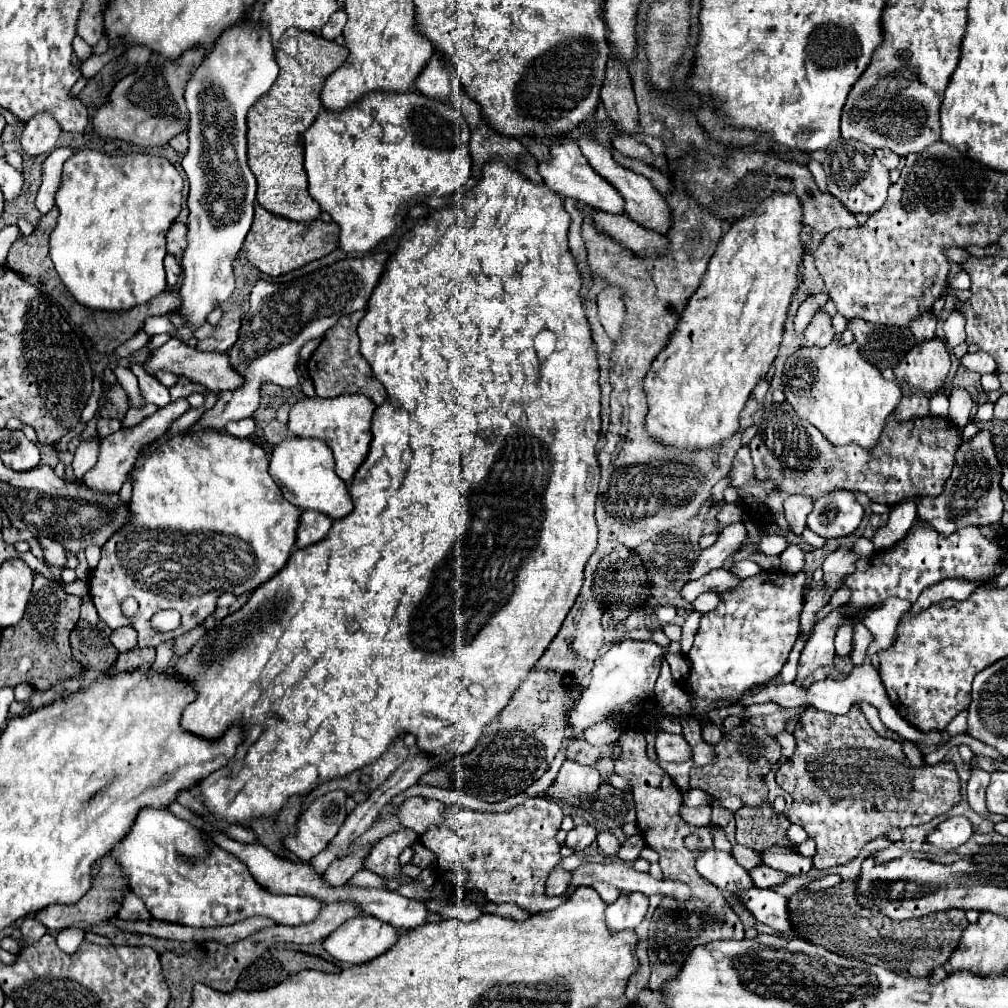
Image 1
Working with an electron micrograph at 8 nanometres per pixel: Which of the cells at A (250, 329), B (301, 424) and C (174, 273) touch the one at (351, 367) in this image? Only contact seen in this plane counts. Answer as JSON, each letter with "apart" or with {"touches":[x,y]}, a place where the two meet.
{"A":{"touches":[341,318]},"B":{"touches":[349,393]},"C":"apart"}

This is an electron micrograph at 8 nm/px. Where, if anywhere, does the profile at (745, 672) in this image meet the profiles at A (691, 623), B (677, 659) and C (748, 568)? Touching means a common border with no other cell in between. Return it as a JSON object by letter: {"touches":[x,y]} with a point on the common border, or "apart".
{"A":{"touches":[694,635]},"B":{"touches":[689,668]},"C":{"touches":[754,575]}}

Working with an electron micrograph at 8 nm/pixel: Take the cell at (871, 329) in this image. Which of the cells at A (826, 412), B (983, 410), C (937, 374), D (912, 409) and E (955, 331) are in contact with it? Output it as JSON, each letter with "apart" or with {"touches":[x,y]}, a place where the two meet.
{"A":{"touches":[865,358]},"B":"apart","C":{"touches":[904,356]},"D":"apart","E":"apart"}

